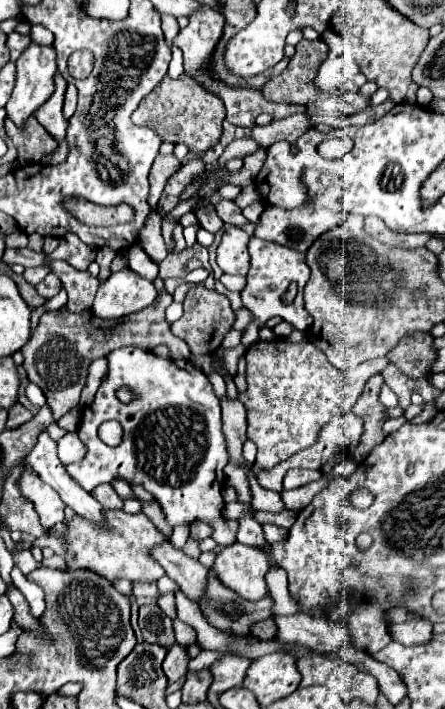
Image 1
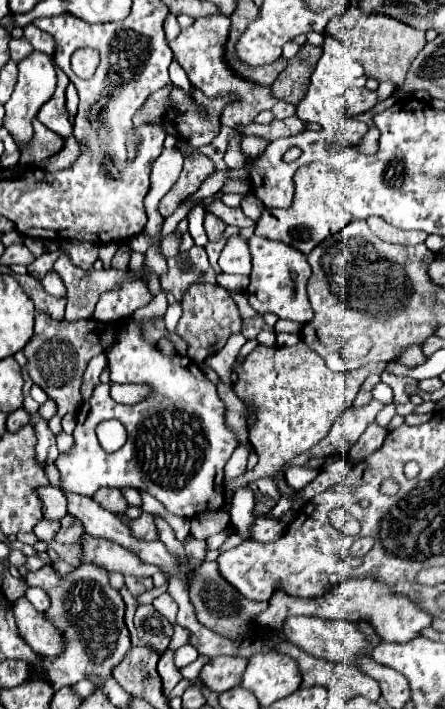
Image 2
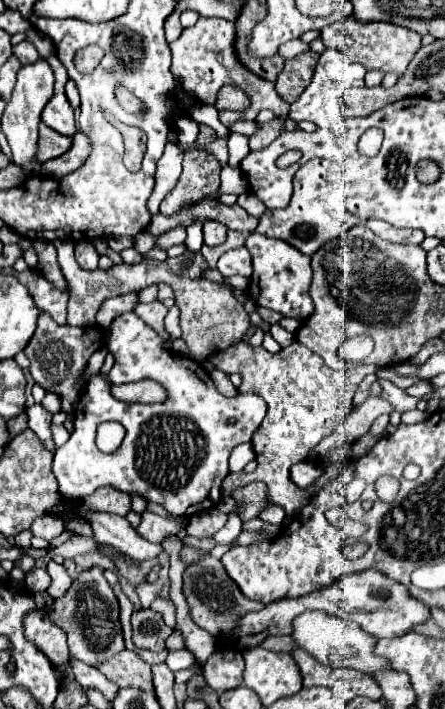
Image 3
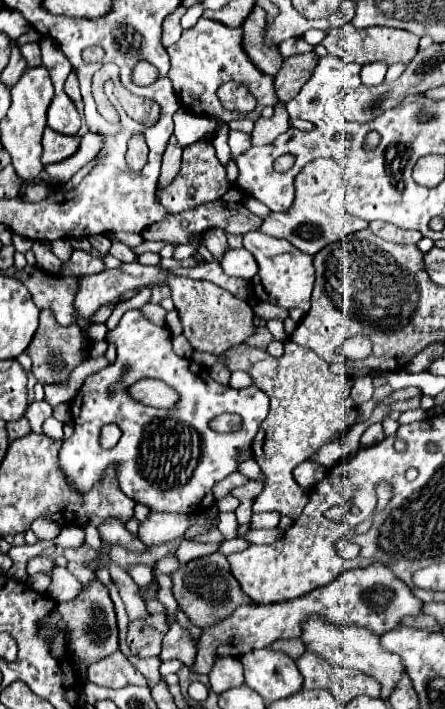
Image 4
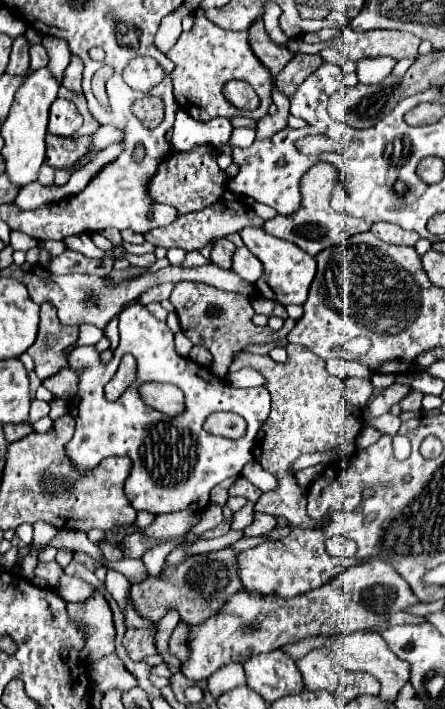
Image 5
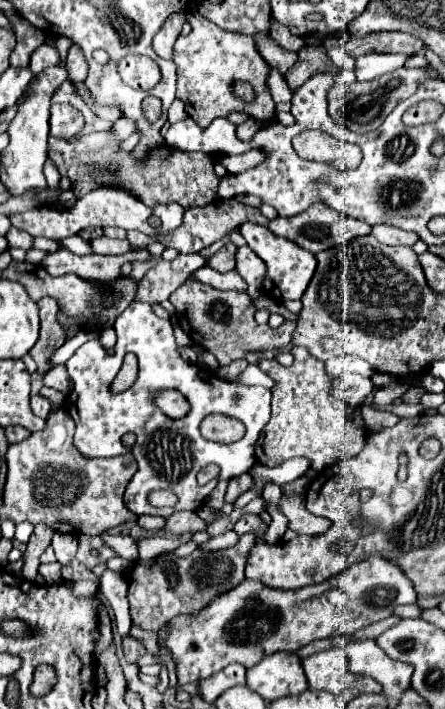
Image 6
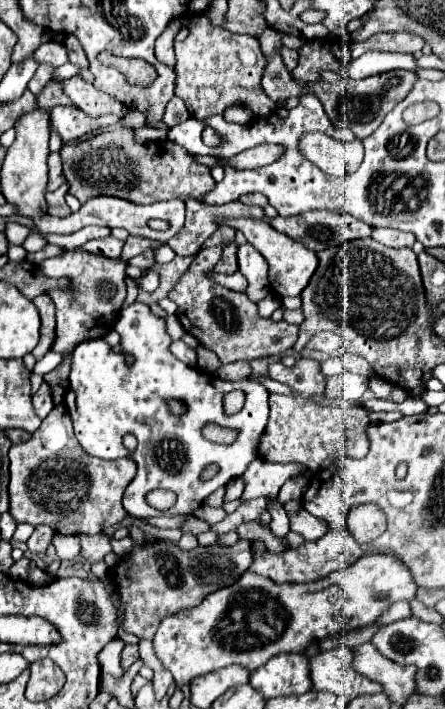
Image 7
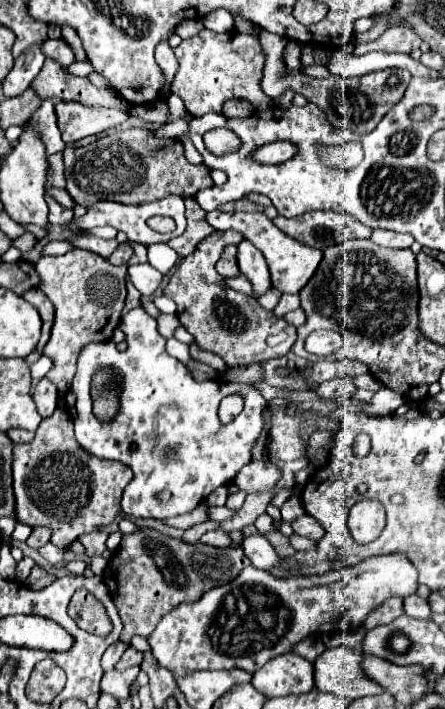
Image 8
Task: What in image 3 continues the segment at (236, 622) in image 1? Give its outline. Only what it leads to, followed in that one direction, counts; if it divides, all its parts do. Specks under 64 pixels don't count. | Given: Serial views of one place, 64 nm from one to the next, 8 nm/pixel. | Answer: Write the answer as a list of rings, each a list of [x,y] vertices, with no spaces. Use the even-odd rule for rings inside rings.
[[[210,554],[204,556],[204,558],[200,558],[196,564],[190,564],[184,570],[182,580],[184,580],[182,590],[184,590],[186,602],[188,602],[192,620],[200,628],[208,630],[212,636],[224,636],[224,634],[228,634],[228,630],[232,630],[236,626],[236,620],[240,618],[240,614],[264,608],[264,604],[246,598],[238,590],[236,582],[226,574],[226,568],[220,564],[220,560],[212,558]]]

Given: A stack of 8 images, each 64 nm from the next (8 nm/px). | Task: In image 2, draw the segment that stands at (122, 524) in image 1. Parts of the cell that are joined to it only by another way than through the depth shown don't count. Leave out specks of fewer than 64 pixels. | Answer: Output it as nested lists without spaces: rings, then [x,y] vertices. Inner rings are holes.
[[[120,514],[120,518],[122,520],[126,520],[128,522],[128,526],[130,526],[130,530],[132,530],[132,534],[136,536],[136,538],[142,538],[142,540],[158,540],[158,528],[156,528],[156,524],[154,524],[154,516],[152,514],[142,514],[140,518],[136,518],[136,520],[130,520],[126,514]],[[84,534],[84,560],[106,568],[108,572],[132,574],[132,576],[152,576],[158,572],[158,566],[144,564],[134,552],[122,548],[120,544],[92,538]]]

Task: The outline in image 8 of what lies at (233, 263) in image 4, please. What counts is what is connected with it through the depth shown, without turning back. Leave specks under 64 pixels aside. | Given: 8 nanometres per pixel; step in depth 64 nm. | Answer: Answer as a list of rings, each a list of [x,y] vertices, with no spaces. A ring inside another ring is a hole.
[[[242,240],[238,244],[238,268],[240,272],[254,284],[254,292],[258,296],[266,294],[266,290],[270,288],[270,272],[266,266],[266,260],[262,258],[262,254],[258,254],[258,250],[254,250],[254,246],[250,246],[250,242]]]

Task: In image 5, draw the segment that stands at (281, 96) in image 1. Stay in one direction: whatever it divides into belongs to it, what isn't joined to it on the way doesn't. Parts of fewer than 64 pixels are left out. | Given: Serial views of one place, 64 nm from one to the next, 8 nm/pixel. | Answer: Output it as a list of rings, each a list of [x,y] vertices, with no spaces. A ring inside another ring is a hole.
[[[298,52],[294,56],[294,60],[274,78],[276,86],[280,92],[284,92],[286,96],[292,96],[296,92],[296,88],[314,72],[318,70],[318,66],[322,66],[324,60],[318,54],[302,54]]]

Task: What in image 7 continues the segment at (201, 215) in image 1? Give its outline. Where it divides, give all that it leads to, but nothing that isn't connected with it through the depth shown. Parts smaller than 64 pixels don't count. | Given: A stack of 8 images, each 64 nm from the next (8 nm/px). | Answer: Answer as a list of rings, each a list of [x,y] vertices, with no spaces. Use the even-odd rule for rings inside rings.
[[[228,244],[222,252],[222,258],[218,260],[218,264],[214,266],[214,272],[218,274],[234,274],[236,268],[236,244]]]

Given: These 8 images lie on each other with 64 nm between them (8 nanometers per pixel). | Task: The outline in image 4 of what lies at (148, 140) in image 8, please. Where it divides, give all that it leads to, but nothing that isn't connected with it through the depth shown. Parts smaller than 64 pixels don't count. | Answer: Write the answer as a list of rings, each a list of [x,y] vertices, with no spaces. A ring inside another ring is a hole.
[[[50,128],[44,130],[44,138],[42,138],[42,146],[44,146],[44,154],[42,154],[42,164],[54,164],[54,162],[62,162],[66,158],[70,158],[72,154],[76,154],[78,146],[80,146],[80,136],[62,136]],[[196,142],[188,148],[184,148],[182,154],[182,164],[180,164],[180,172],[178,176],[164,188],[158,188],[156,194],[160,196],[160,204],[176,214],[182,210],[190,210],[194,206],[202,206],[206,202],[214,202],[218,198],[222,198],[222,182],[224,182],[224,192],[230,188],[228,178],[226,178],[226,168],[222,168],[222,164],[218,162],[216,154],[214,154],[214,146],[210,142]]]

